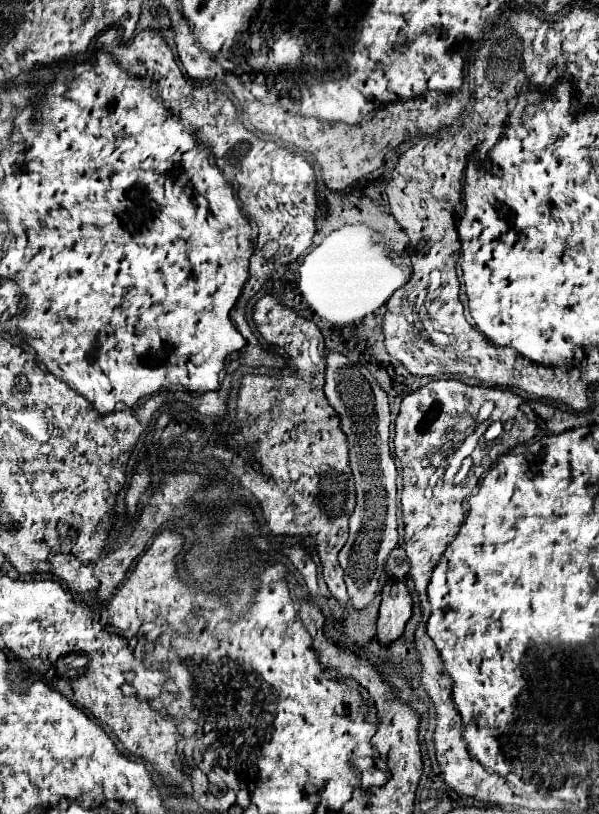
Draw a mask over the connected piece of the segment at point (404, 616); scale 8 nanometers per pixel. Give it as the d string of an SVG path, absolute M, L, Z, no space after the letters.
M388 581L382 589L382 605L378 617L380 643L392 643L404 631L406 621L412 615L412 597L402 581Z

